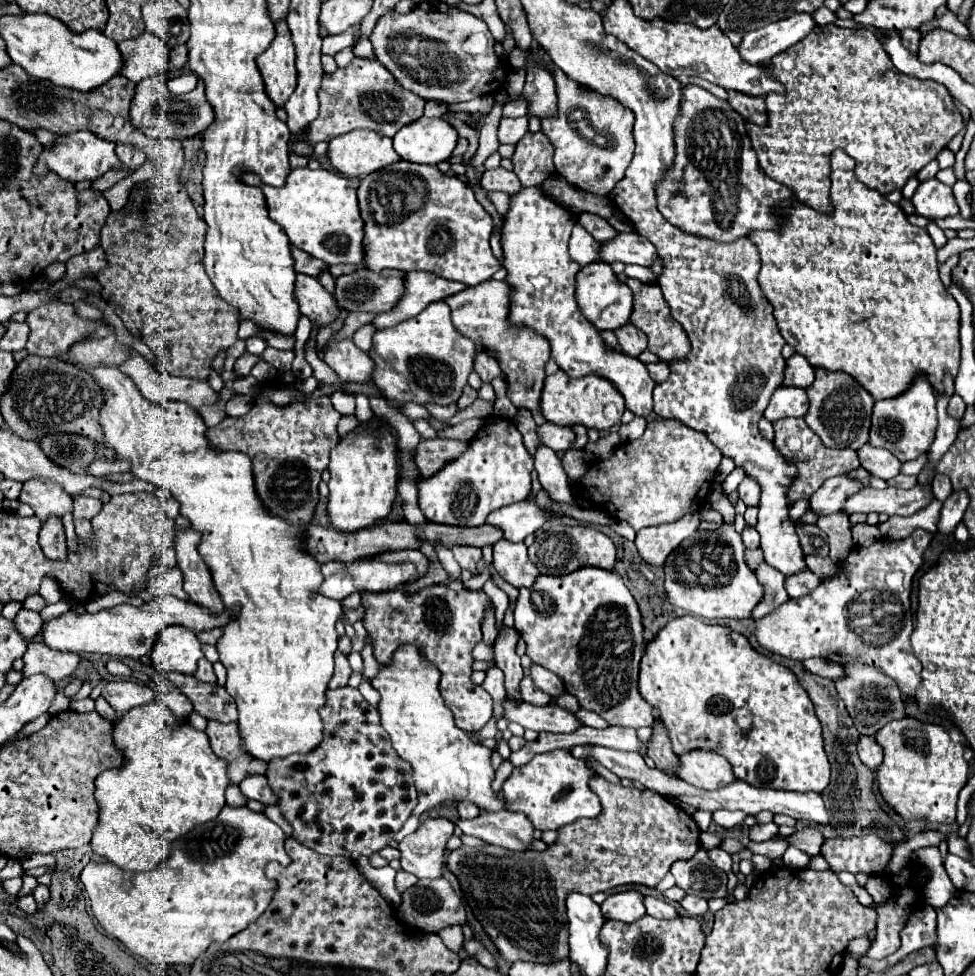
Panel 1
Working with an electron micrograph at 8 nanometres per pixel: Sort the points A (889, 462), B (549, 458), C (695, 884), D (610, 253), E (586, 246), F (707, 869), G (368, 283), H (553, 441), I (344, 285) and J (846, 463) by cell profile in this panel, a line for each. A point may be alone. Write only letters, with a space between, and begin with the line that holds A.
A
B
C F
D
E
G I
H
J

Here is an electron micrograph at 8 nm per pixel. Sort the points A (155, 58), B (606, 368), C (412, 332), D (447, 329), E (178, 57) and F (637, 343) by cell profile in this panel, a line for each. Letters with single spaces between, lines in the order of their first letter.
A
B
C D
E
F

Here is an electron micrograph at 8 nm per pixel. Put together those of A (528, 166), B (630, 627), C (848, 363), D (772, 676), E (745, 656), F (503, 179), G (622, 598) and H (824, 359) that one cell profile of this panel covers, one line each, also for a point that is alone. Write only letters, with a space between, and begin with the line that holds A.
A
B G
C H
D E
F

